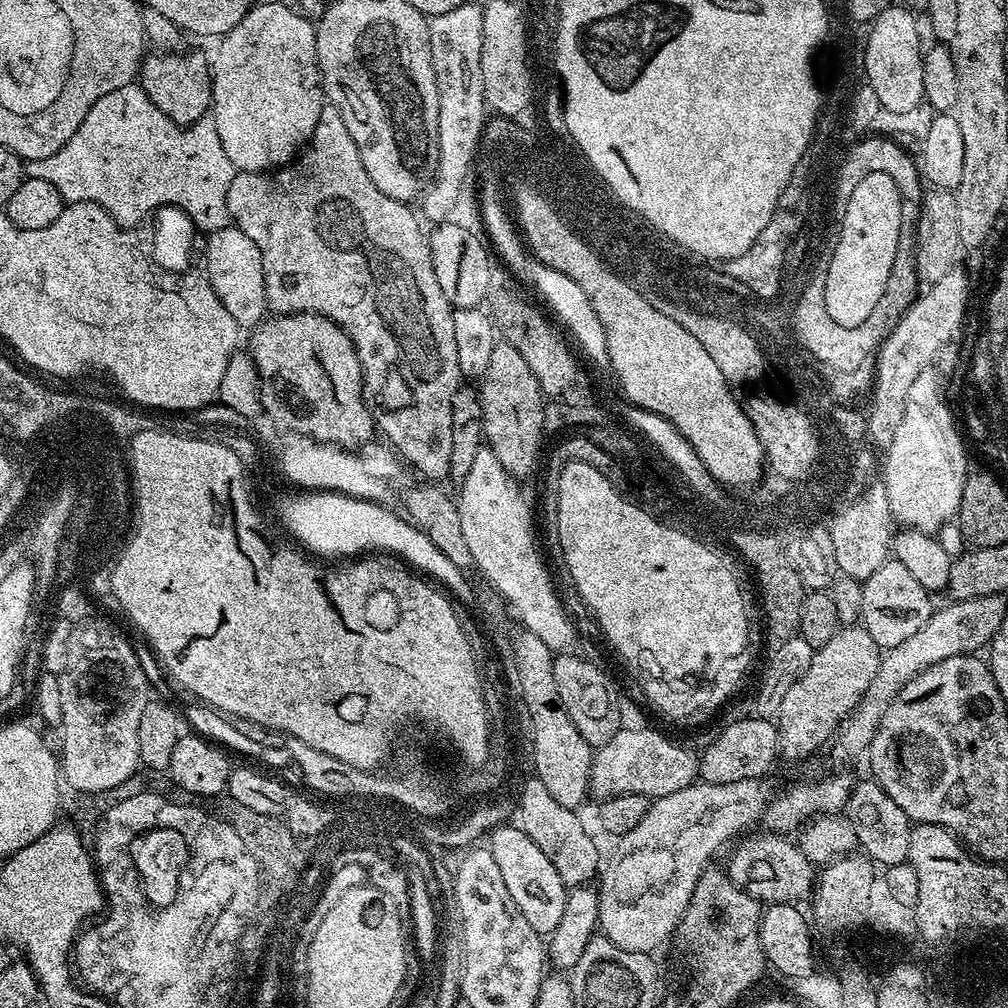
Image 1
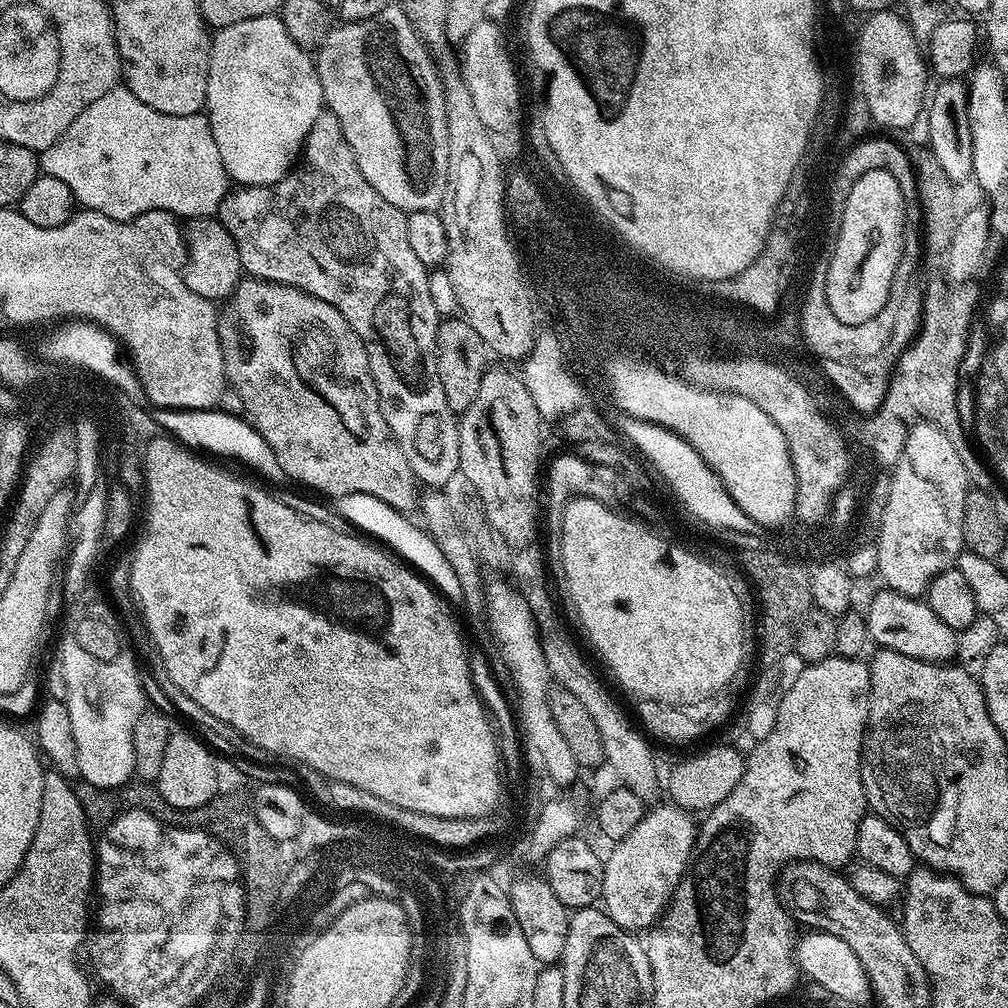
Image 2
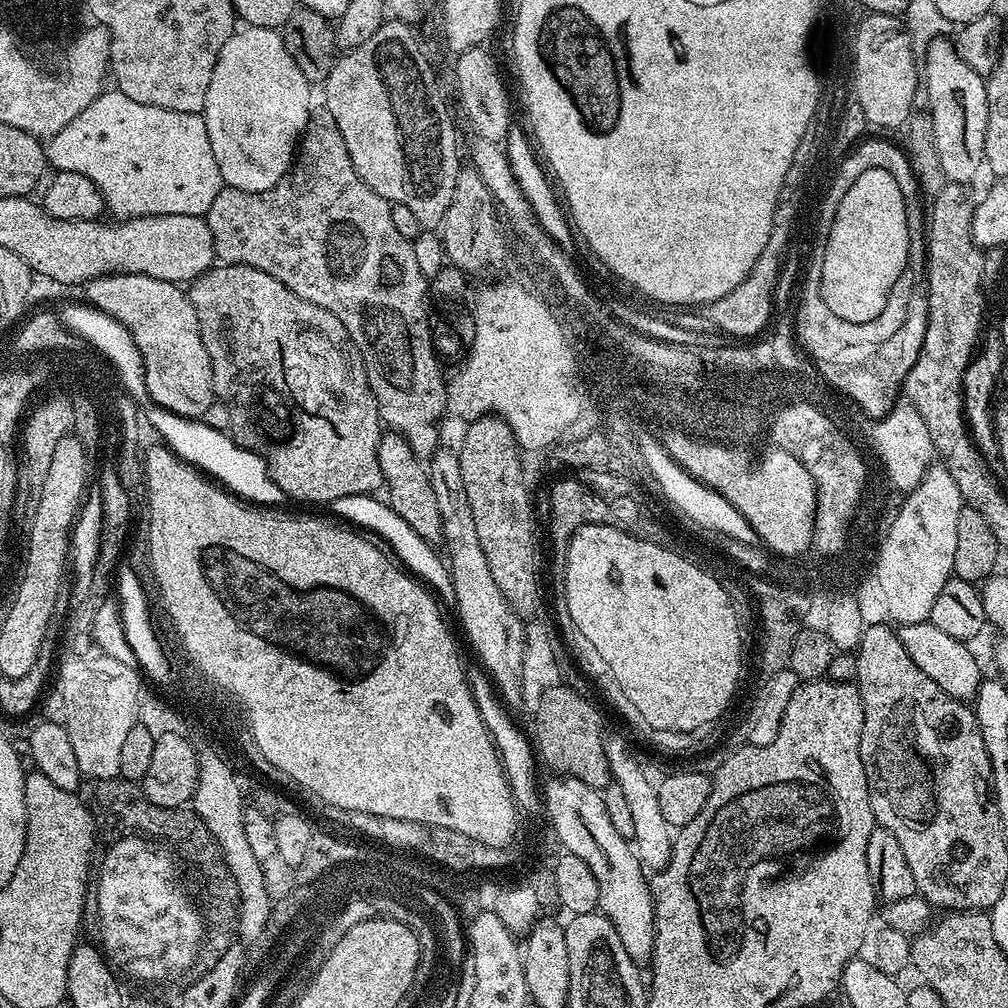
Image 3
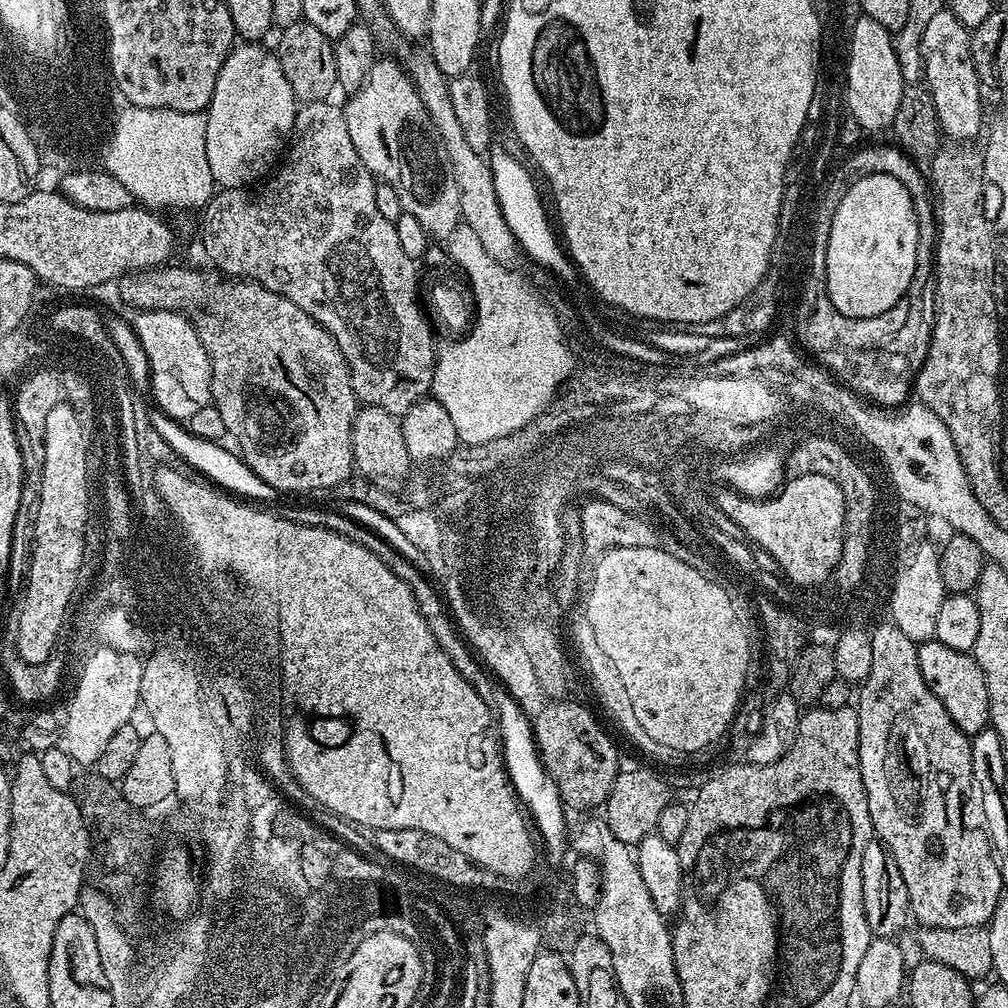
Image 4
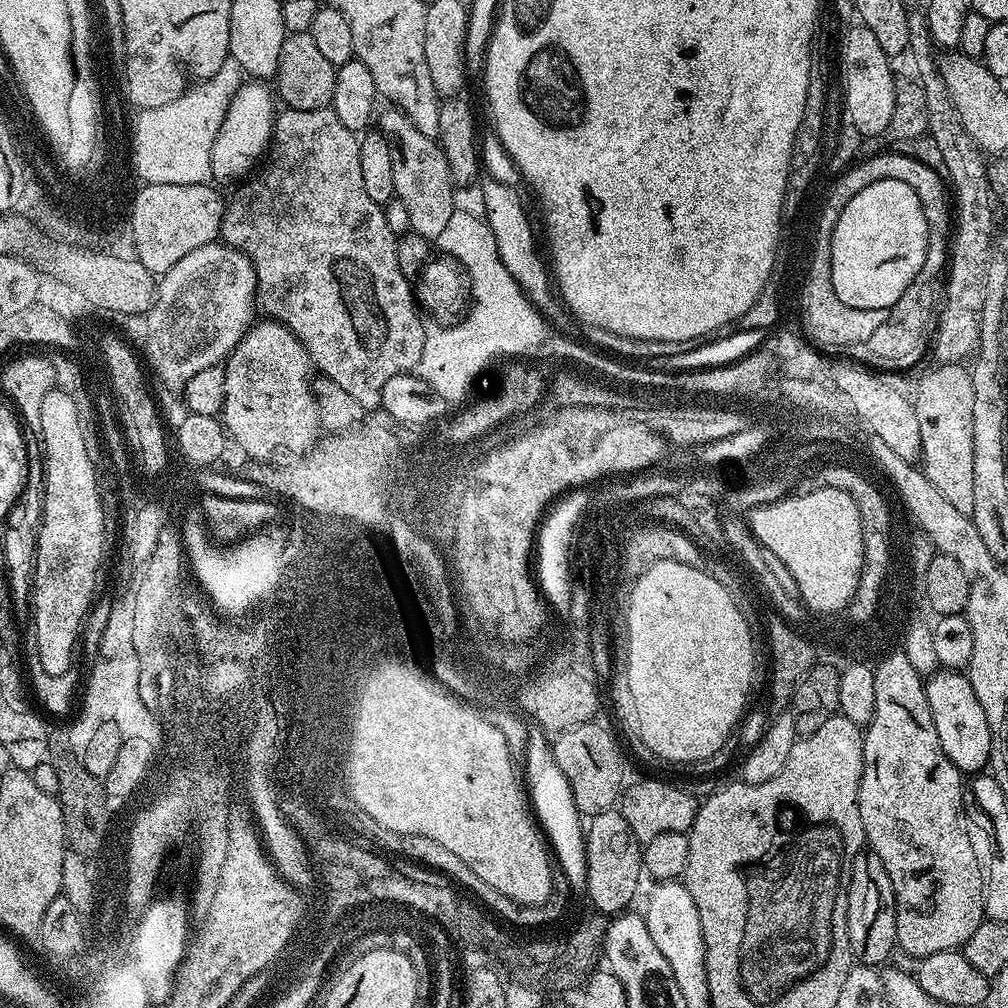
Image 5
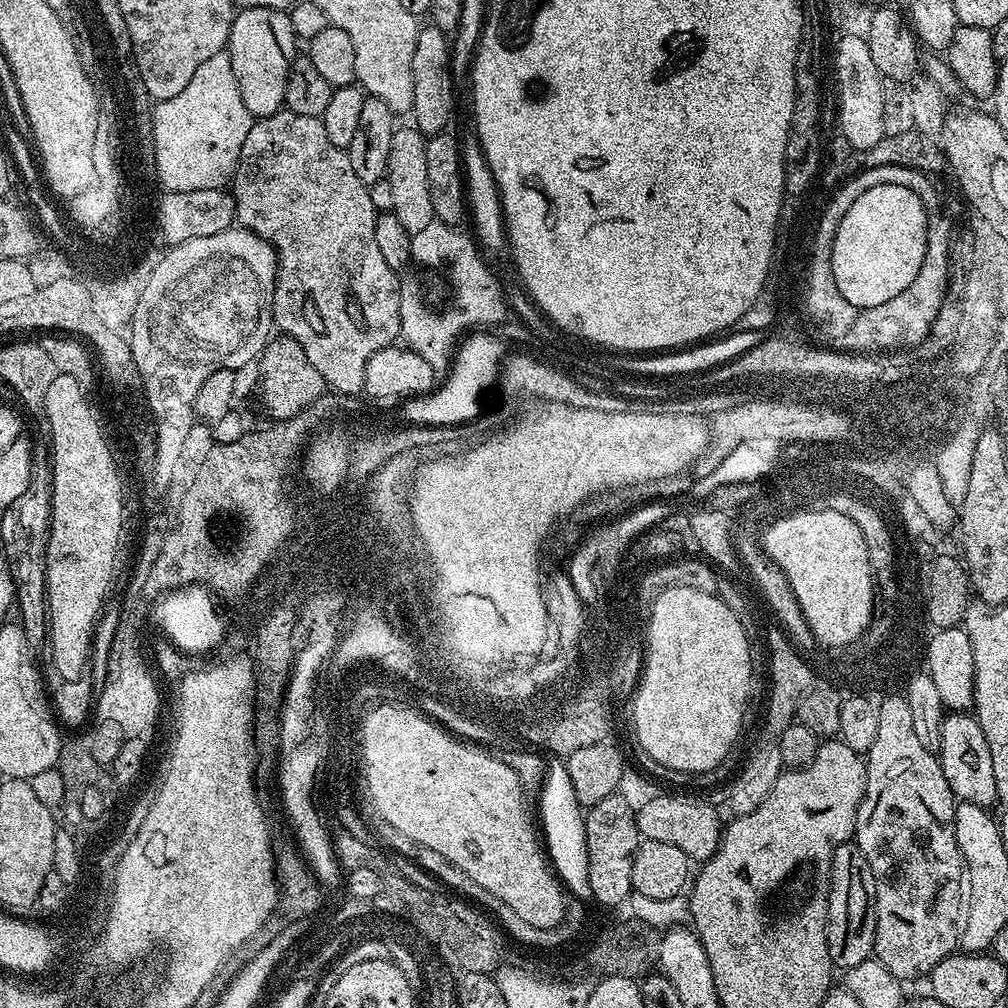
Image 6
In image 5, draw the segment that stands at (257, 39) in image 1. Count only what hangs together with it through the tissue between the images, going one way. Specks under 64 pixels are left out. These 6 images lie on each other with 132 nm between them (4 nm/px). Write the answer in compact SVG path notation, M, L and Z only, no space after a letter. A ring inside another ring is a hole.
M241 83L240 89L236 91L226 110L226 118L222 122L218 134L214 138L214 146L210 150L210 170L213 181L243 181L261 163L272 139L272 121L274 119L272 96L274 100L273 89L267 83Z

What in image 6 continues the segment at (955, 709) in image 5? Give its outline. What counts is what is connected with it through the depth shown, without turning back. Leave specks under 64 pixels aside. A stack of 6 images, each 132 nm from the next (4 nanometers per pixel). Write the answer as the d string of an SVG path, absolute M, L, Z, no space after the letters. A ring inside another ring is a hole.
M949 711L940 724L940 746L938 759L942 766L942 774L946 774L946 782L950 786L957 801L991 809L997 803L996 783L994 782L994 758L990 758L990 746L986 742L986 734L982 734L982 726L975 715L968 712Z

